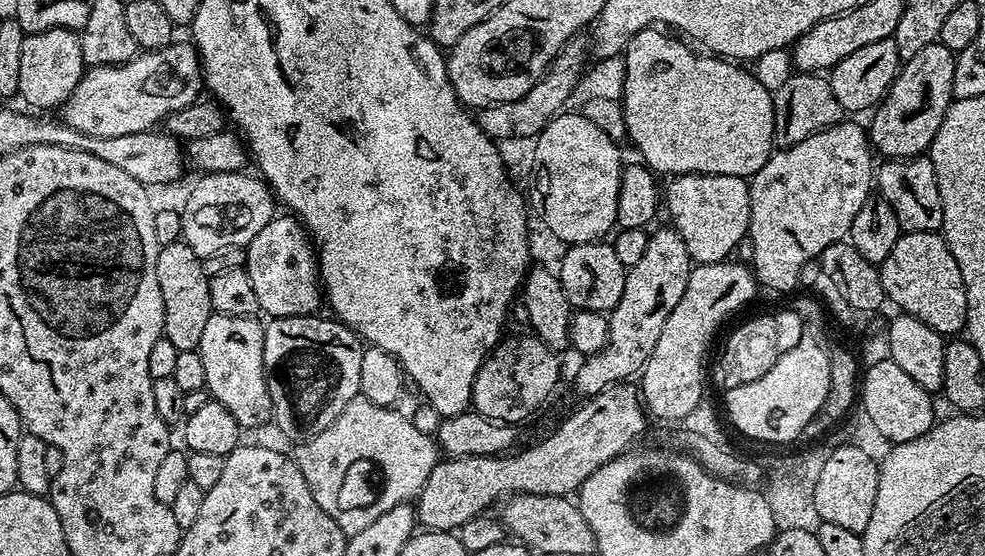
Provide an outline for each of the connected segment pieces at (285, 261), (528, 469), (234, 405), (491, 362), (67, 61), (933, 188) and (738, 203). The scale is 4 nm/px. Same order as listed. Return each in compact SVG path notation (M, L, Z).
M277 214L248 247L248 277L254 286L260 312L268 318L278 316L311 316L322 304L322 288L318 283L318 253L304 227L291 214Z
M632 382L614 384L581 404L584 405L574 409L553 430L552 436L538 441L533 448L503 455L441 459L415 501L419 523L437 532L458 530L468 519L487 513L496 498L500 500L521 491L547 496L575 493L594 470L629 451L648 424L642 397Z
M213 312L202 329L199 346L202 366L206 369L204 388L240 423L241 429L260 428L272 420L268 380L264 377L264 324L256 316L231 316Z
M535 334L527 335L517 340L505 339L493 348L474 378L471 407L490 420L502 424L521 422L547 402L560 380L559 355Z
M70 28L29 32L22 42L22 59L18 69L19 99L33 104L33 109L59 109L70 98L74 86L84 77L86 65L82 58L79 35Z
M927 155L912 156L908 160L883 161L884 165L874 172L874 184L878 189L879 199L887 202L890 210L894 210L894 218L898 218L901 233L905 232L940 232L942 229L942 190L938 190L938 174L934 174L934 166Z
M686 174L685 176L673 176L667 181L668 192L666 188L666 212L668 208L668 216L671 227L676 229L676 232L682 238L682 242L686 242L686 250L690 254L690 258L696 264L717 264L723 260L729 259L733 255L732 251L739 246L740 243L745 243L748 234L748 223L750 222L750 194L748 193L749 181L743 176L719 176L718 174Z

